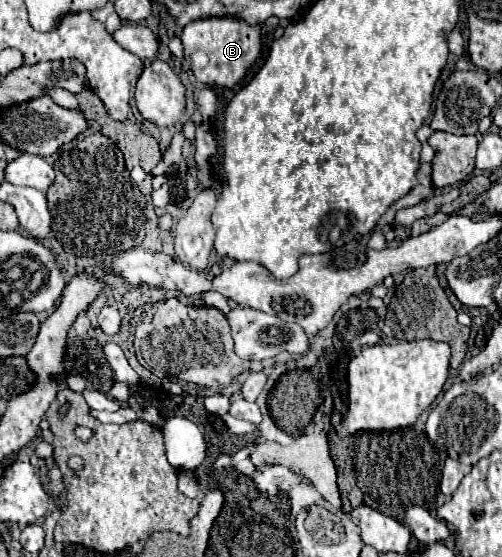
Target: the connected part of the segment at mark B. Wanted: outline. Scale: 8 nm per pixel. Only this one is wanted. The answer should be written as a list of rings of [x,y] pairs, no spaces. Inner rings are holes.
[[[240,17],[196,19],[184,27],[180,39],[186,55],[184,67],[190,69],[200,83],[218,87],[234,87],[258,59],[262,49],[260,25],[250,25]]]

